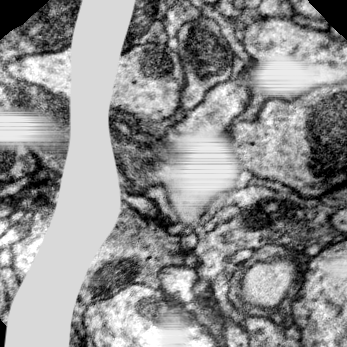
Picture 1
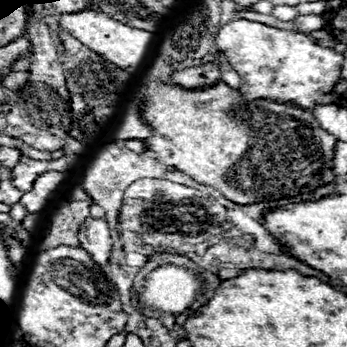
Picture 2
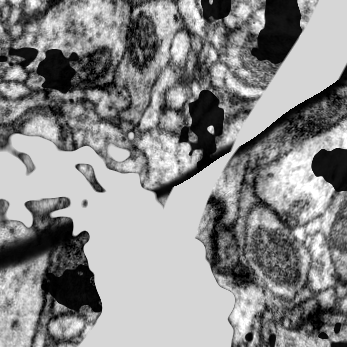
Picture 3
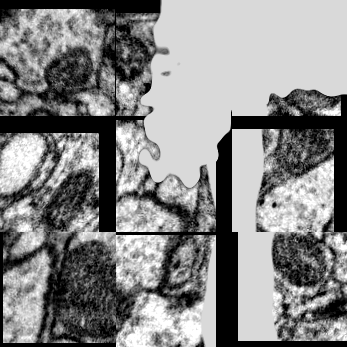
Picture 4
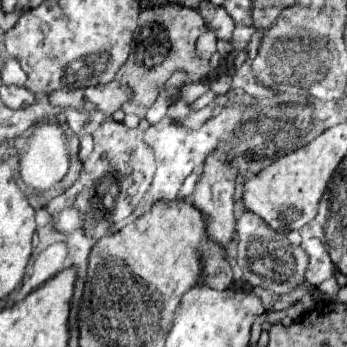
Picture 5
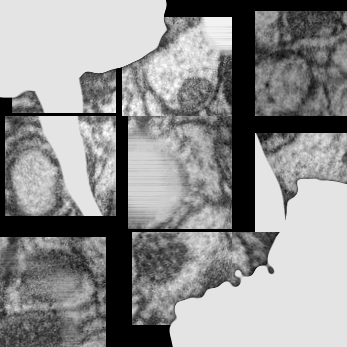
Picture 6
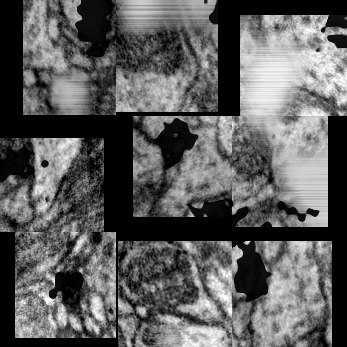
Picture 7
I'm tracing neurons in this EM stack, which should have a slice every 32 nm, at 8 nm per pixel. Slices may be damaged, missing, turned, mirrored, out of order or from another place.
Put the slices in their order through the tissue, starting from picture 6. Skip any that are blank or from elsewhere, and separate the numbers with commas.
6, 1, 7, 5, 3, 4, 2

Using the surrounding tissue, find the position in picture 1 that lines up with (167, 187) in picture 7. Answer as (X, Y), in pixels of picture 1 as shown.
(166, 162)

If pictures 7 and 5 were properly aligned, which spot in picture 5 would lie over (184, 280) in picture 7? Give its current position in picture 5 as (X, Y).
(249, 251)

